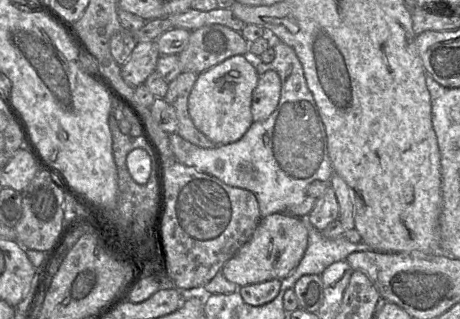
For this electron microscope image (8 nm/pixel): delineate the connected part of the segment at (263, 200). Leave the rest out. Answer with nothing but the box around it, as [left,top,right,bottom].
[169,33,334,217]

